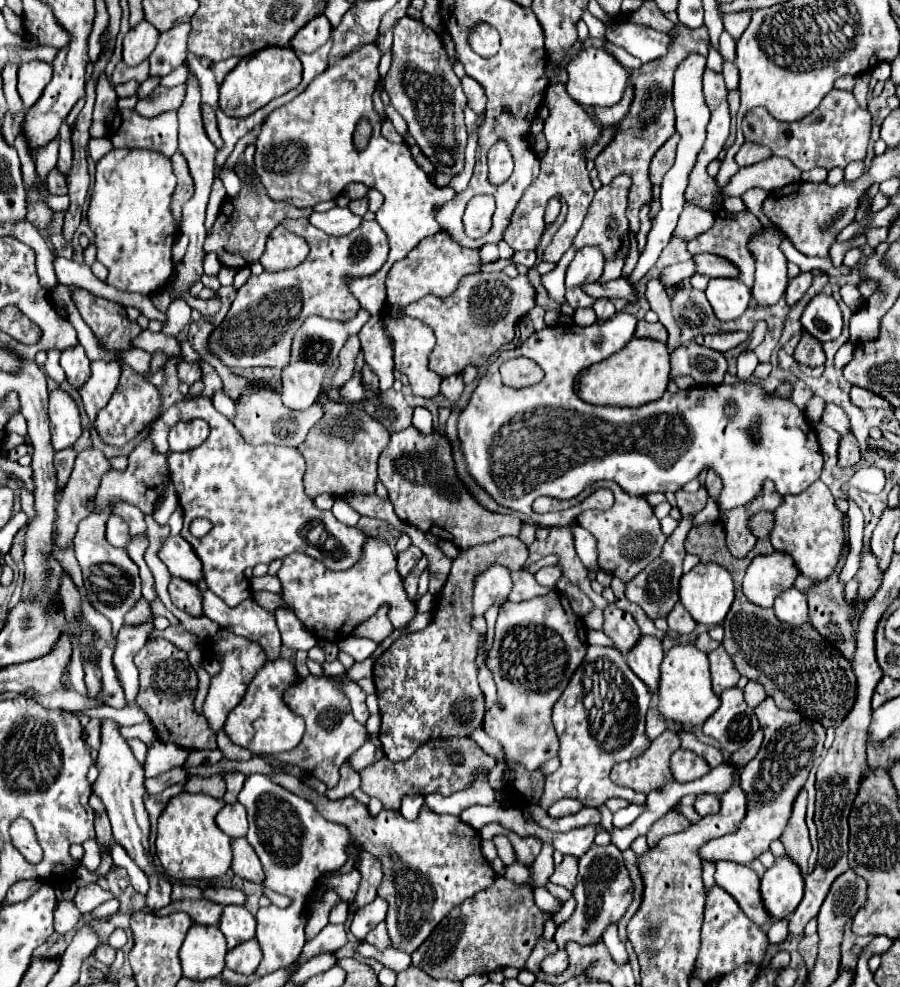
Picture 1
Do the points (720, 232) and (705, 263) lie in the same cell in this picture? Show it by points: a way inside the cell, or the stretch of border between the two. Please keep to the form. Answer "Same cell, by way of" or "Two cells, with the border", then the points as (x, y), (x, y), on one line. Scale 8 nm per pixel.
Two cells, with the border (692, 255), (708, 253), (726, 258), (726, 260), (729, 260), (736, 266), (739, 278)

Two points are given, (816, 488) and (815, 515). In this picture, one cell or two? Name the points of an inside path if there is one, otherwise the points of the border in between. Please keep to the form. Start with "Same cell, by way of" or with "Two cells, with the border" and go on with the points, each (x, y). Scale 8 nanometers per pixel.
Same cell, by way of (815, 503)

